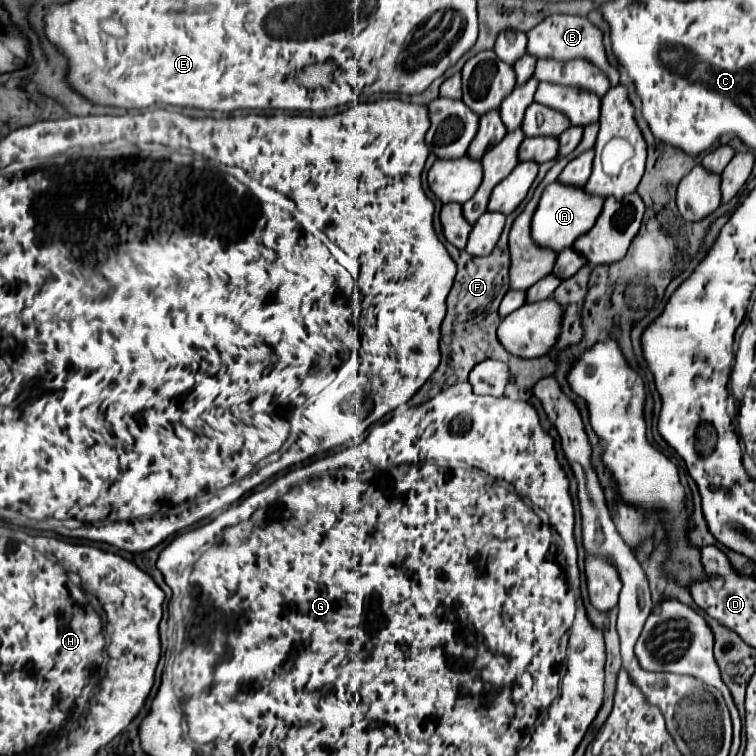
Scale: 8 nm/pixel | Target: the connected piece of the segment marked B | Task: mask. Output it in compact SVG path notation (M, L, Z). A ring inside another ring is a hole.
M554 14L554 16L544 18L538 26L534 26L534 30L528 32L528 54L536 56L536 58L554 58L560 62L566 62L572 58L586 58L610 78L612 86L618 86L618 82L620 82L618 68L614 68L606 58L604 32L600 28L596 28L586 16Z

